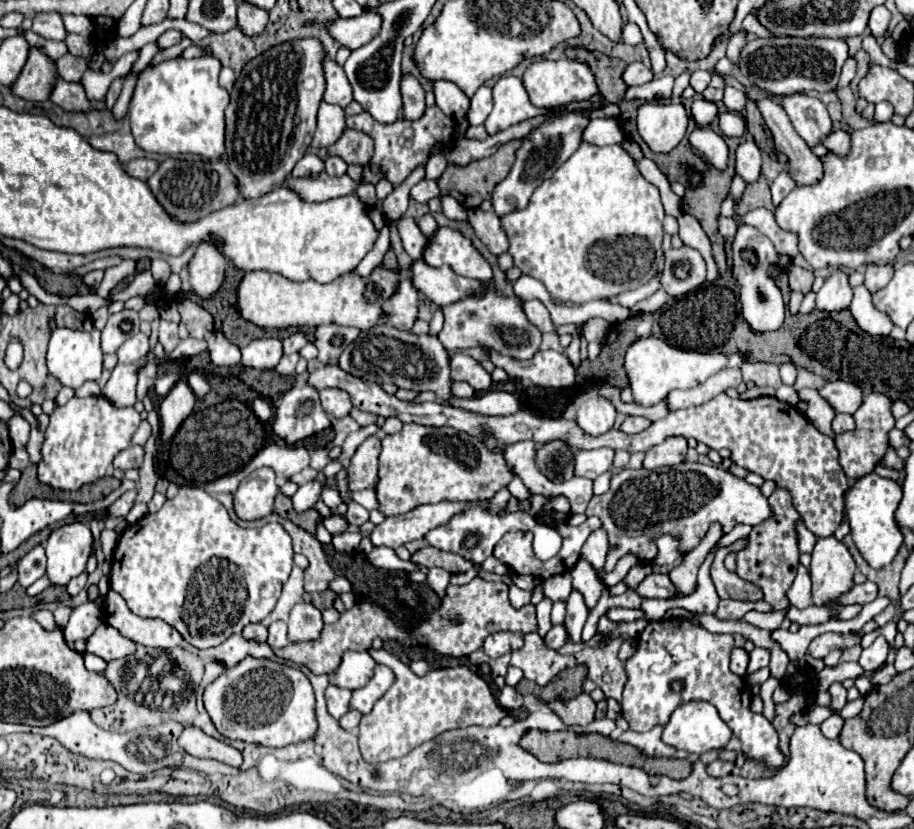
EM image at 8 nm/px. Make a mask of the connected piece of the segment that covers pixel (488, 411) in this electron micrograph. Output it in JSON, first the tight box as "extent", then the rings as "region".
{"extent":[440,390,522,416],"region":[[[504,390],[486,392],[484,396],[470,398],[470,400],[464,400],[464,398],[452,400],[450,398],[450,400],[440,400],[440,402],[452,404],[452,406],[458,406],[458,408],[466,408],[470,412],[486,414],[486,416],[510,416],[510,414],[516,414],[522,408],[518,398],[512,396],[510,392],[504,392]]]}

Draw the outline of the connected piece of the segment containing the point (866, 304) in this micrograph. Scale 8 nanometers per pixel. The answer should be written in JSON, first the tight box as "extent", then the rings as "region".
{"extent":[850,286,892,334],"region":[[[858,286],[854,288],[854,298],[850,304],[850,312],[854,316],[854,320],[858,322],[858,326],[868,332],[868,334],[890,334],[892,330],[892,320],[888,318],[888,314],[880,312],[874,308],[872,304],[872,294],[868,292],[866,286]]]}

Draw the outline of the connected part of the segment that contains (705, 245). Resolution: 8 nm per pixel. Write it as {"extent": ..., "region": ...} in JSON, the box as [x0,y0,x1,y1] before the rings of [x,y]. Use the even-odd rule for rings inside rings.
{"extent":[678,214,718,280],"region":[[[680,214],[678,224],[680,224],[678,236],[682,236],[682,240],[684,240],[686,246],[696,248],[704,256],[704,260],[708,264],[708,278],[714,280],[718,276],[718,272],[716,272],[716,264],[714,264],[714,258],[712,258],[712,252],[710,252],[708,236],[704,234],[700,222],[692,214]]]}

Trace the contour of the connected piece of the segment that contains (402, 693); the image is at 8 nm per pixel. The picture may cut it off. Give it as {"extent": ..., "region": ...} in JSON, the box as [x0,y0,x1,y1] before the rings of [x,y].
{"extent":[360,647,508,764],"region":[[[371,647],[368,652],[376,663],[390,666],[396,674],[396,682],[376,702],[374,710],[362,716],[360,722],[360,752],[362,758],[370,764],[400,758],[412,752],[416,746],[438,738],[446,730],[468,726],[494,726],[508,714],[498,706],[488,684],[466,666],[430,670],[426,676],[416,676],[406,664],[402,664],[385,649],[374,652]]]}

